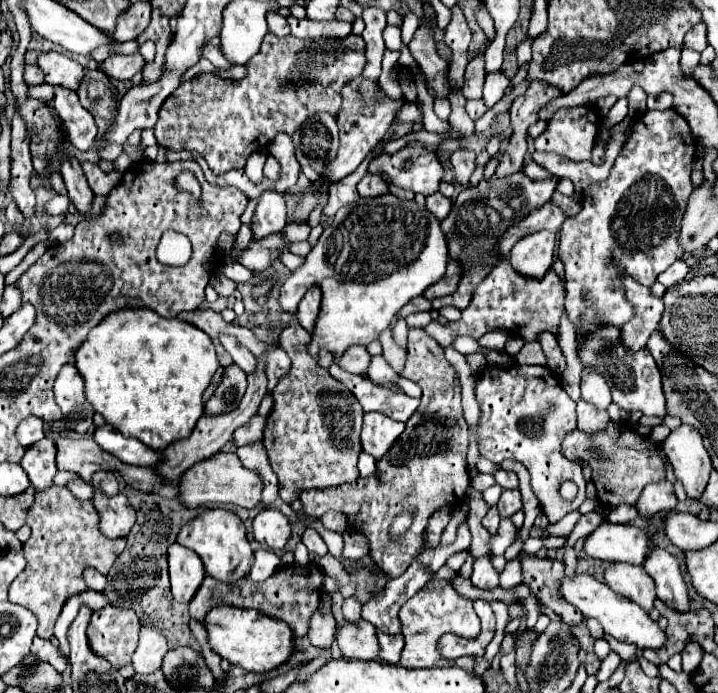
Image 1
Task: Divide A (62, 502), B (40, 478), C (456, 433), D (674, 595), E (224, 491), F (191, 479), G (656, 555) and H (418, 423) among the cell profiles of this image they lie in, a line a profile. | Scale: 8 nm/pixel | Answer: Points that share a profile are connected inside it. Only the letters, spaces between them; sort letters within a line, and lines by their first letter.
A
B
C H
D G
E F

